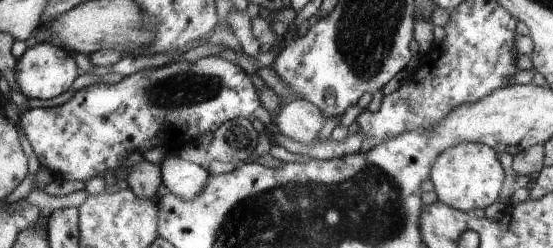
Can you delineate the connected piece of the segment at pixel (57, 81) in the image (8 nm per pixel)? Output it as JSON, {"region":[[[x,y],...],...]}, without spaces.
{"region":[[[38,42],[32,48],[26,49],[24,54],[16,59],[16,83],[18,89],[28,99],[48,100],[58,97],[62,93],[70,90],[74,79],[78,77],[78,67],[76,61],[70,53],[58,46],[50,45],[50,42]]]}

